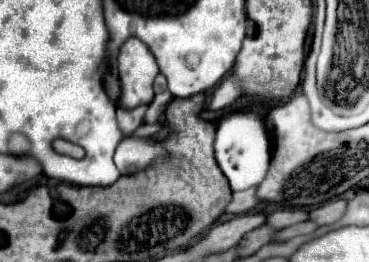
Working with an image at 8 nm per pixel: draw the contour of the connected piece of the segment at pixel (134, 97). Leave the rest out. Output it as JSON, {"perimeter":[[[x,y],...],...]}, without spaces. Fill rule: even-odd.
{"perimeter":[[[131,37],[123,43],[119,57],[119,79],[121,79],[121,109],[135,109],[139,105],[149,105],[153,101],[153,81],[159,73],[157,61],[149,47]]]}

